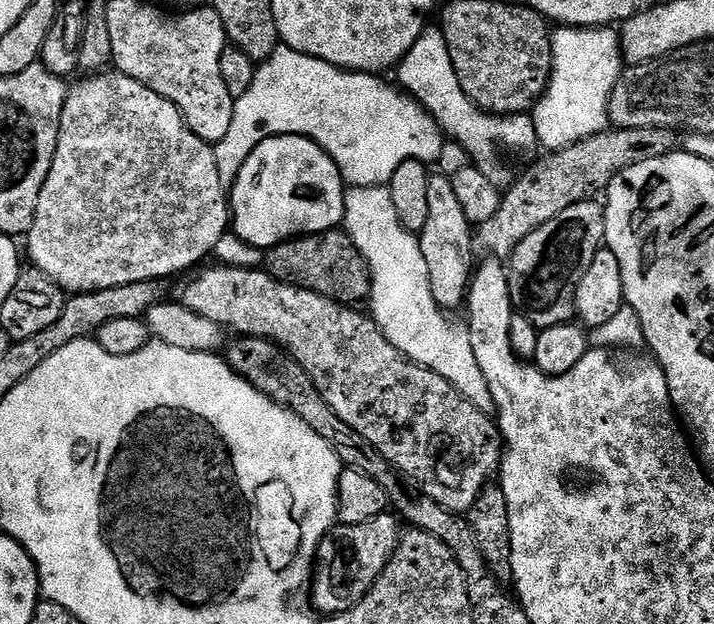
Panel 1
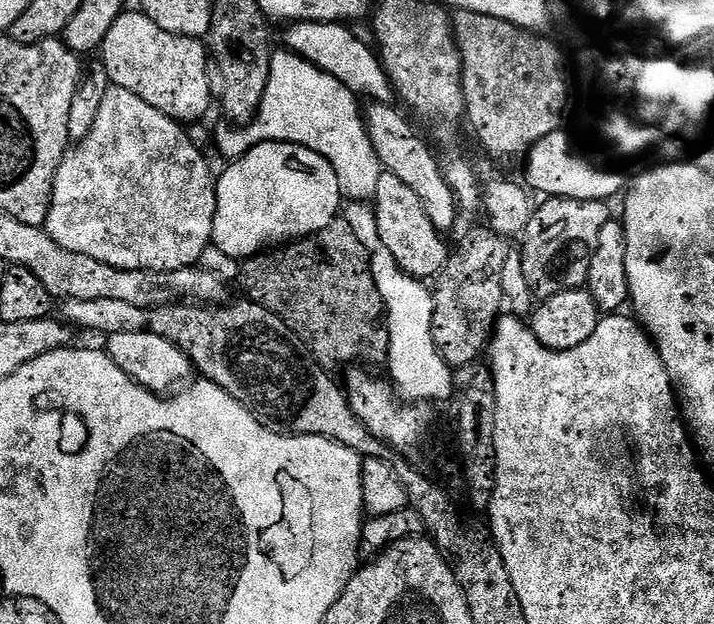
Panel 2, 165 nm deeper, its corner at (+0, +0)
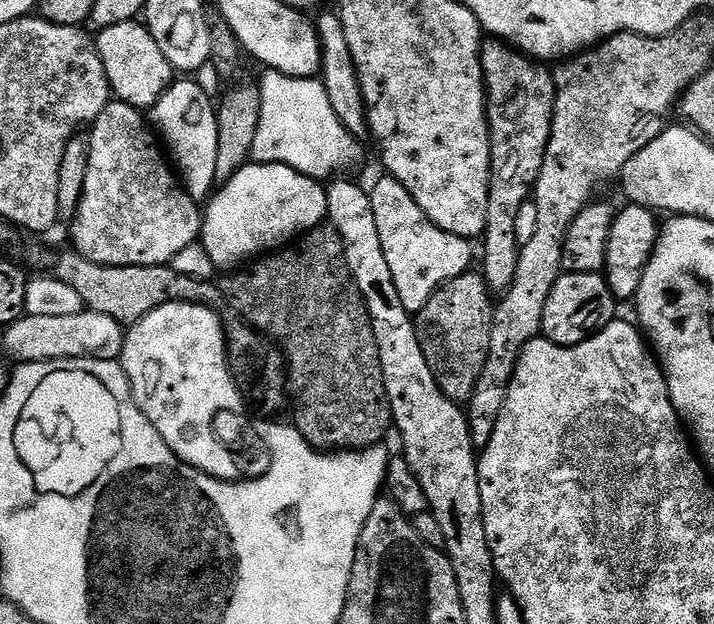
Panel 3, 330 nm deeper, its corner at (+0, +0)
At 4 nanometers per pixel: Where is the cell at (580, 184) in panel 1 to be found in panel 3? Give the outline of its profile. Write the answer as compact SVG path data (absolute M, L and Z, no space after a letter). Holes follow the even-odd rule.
M479 271L463 272L458 278L447 280L426 302L421 312L415 313L416 333L422 346L422 354L426 354L426 362L430 362L430 370L446 398L457 402L466 402L472 397L474 386L478 382L478 374L482 374L482 366L486 366L486 354L490 350L490 330L492 329L493 293L488 291L488 284Z

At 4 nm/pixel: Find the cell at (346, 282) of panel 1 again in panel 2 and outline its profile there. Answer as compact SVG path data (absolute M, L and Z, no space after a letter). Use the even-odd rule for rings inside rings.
M343 218L332 220L330 226L322 226L322 230L314 234L249 256L243 261L238 284L244 287L243 295L247 299L270 310L300 339L301 344L308 349L308 355L321 368L343 369L359 364L376 366L372 364L383 365L387 361L390 334L382 296L371 273L371 258L361 242L358 242L353 227Z

